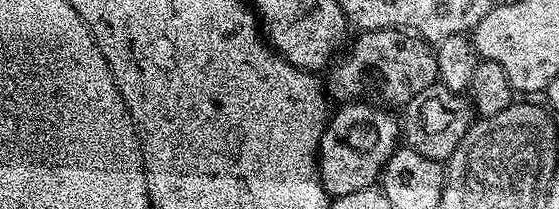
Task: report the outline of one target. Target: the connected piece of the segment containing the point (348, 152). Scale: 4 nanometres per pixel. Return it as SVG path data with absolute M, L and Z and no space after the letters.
M346 99L342 105L342 189L373 189L379 184L383 169L400 148L400 121L386 109L369 105L366 99Z

